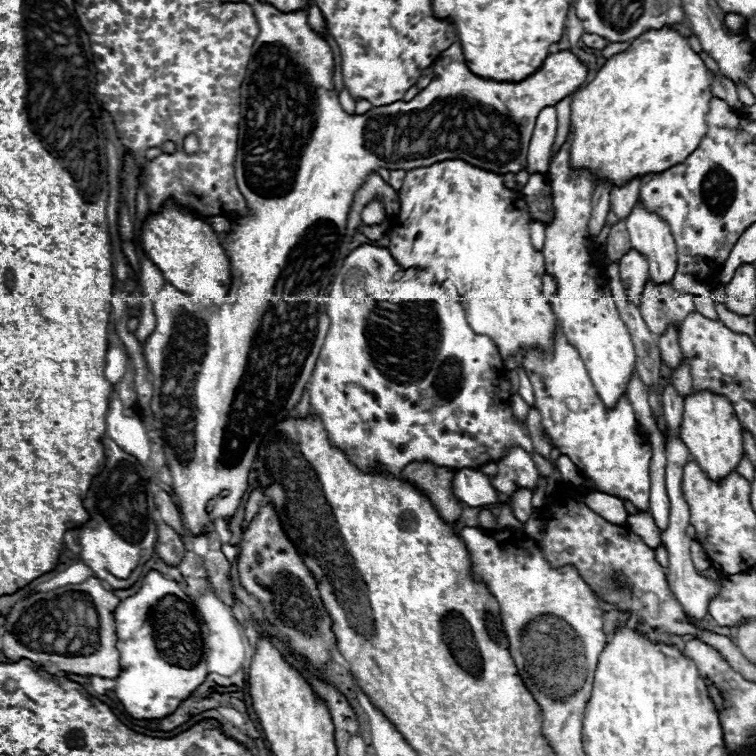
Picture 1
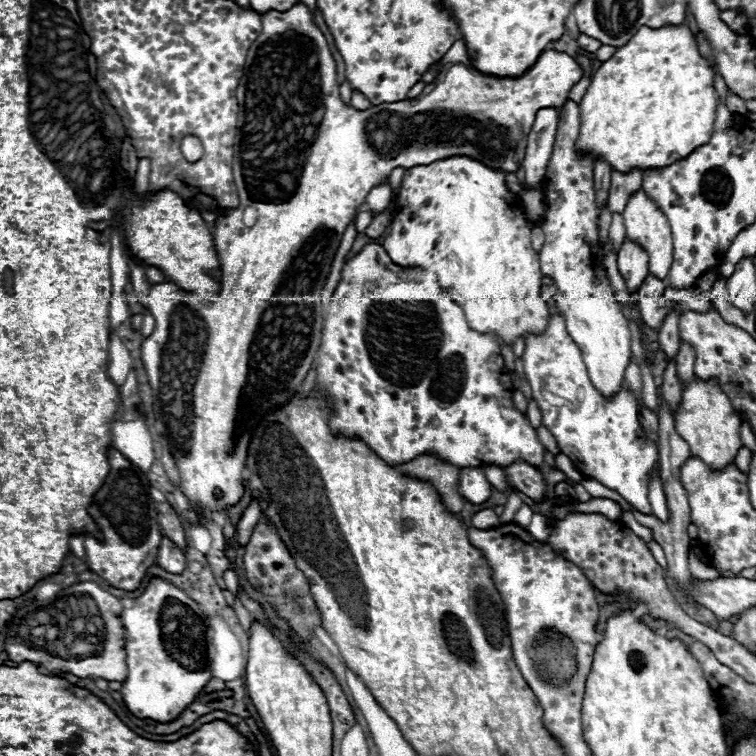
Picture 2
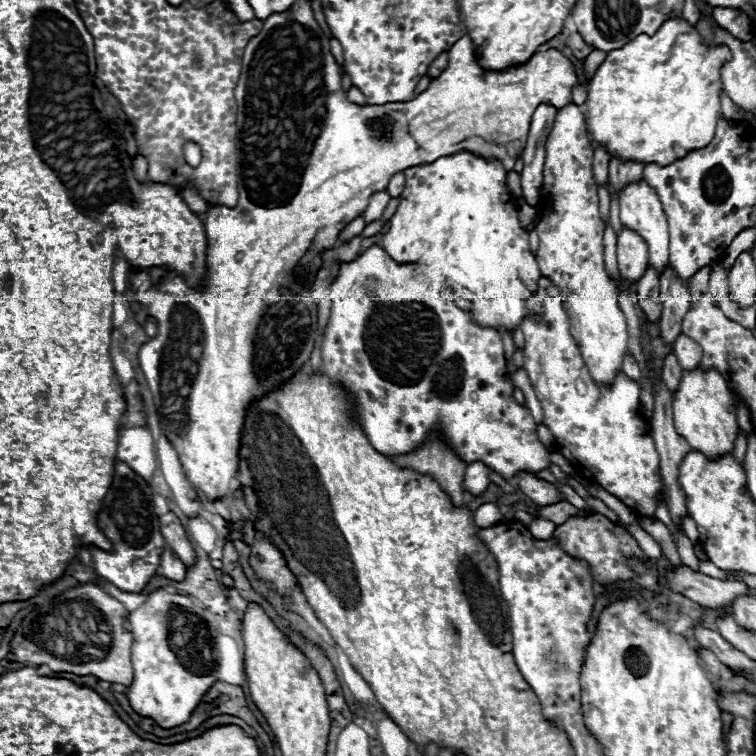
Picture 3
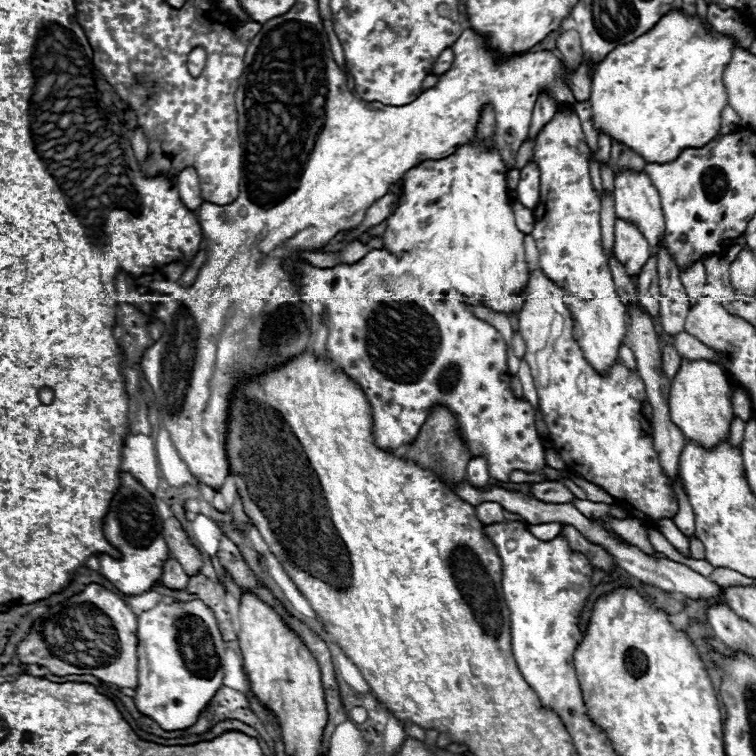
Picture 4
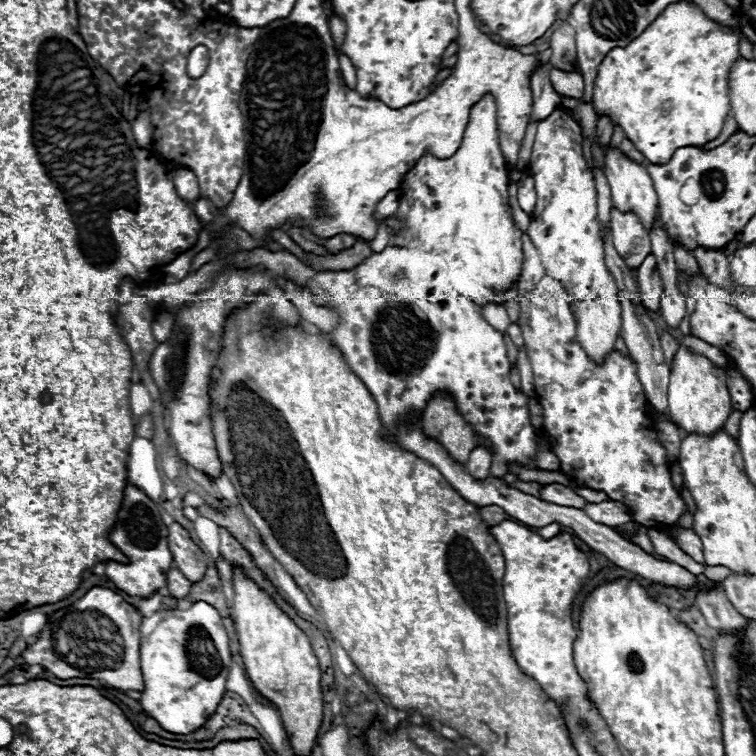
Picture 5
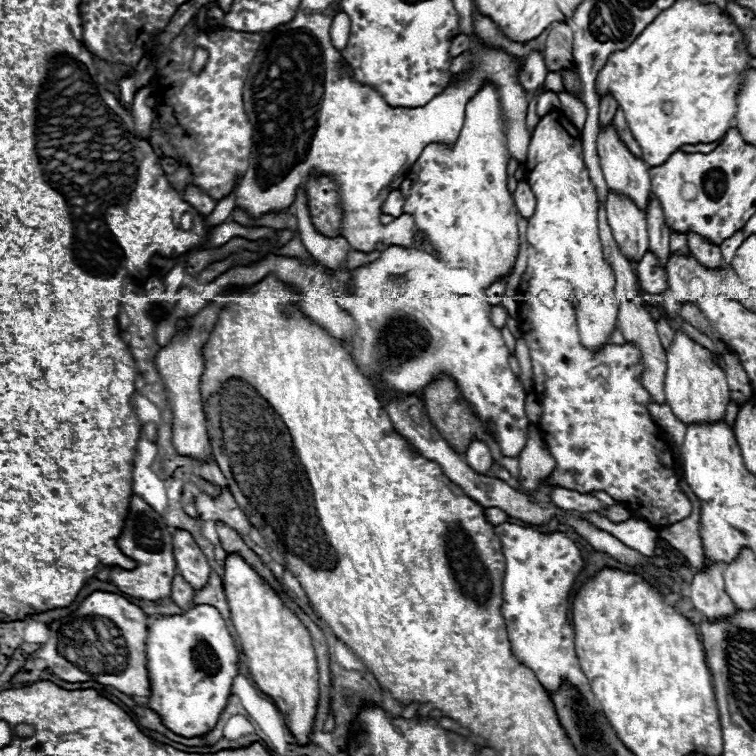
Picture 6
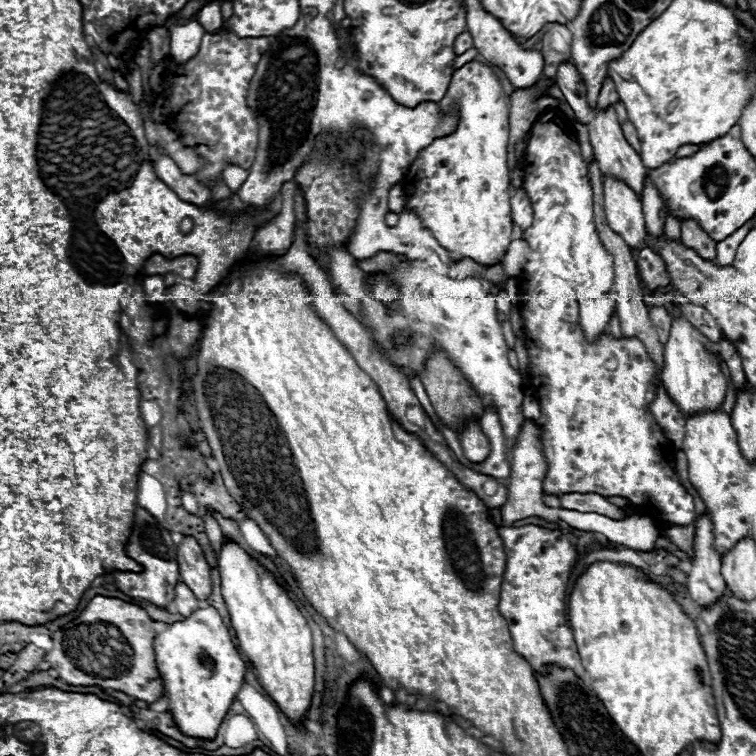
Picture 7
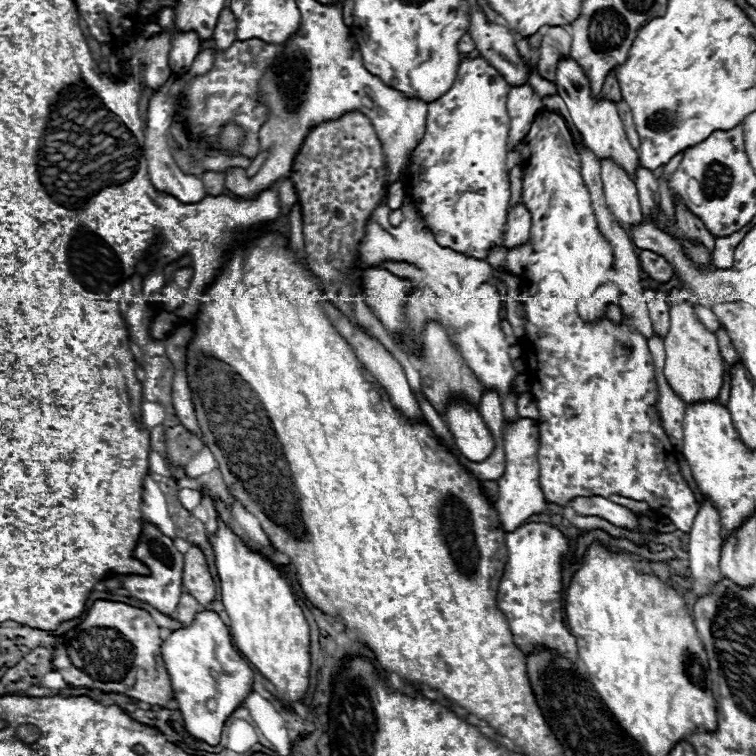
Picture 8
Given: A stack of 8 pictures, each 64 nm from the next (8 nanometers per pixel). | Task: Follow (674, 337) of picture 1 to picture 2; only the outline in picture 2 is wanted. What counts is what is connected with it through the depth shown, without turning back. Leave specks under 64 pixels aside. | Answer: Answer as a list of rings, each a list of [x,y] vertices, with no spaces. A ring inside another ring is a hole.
[[[672,312],[668,314],[668,318],[664,320],[660,332],[658,332],[658,344],[660,350],[668,356],[668,360],[674,360],[680,348],[680,334],[678,334],[678,322],[680,322],[680,314]]]

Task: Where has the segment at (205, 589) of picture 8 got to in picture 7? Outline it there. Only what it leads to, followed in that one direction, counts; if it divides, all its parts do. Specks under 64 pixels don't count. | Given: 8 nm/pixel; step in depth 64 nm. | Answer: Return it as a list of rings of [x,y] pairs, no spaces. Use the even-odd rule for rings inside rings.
[[[184,536],[178,546],[176,560],[180,566],[180,580],[196,594],[198,600],[204,600],[212,592],[210,566],[202,554],[202,548],[192,536]]]

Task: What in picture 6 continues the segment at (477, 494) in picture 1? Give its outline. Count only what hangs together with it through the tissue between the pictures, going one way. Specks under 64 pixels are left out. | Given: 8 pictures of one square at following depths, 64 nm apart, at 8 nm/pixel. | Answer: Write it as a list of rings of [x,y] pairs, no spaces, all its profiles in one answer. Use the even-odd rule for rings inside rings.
[[[472,442],[472,446],[468,446],[466,462],[474,472],[488,474],[490,466],[492,466],[492,456],[490,456],[488,446],[484,442]]]

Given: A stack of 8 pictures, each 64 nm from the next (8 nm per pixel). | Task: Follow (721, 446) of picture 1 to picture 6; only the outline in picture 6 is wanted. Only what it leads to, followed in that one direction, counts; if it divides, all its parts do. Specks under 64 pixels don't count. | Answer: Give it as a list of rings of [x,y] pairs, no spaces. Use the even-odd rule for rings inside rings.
[[[678,330],[674,334],[674,342],[670,350],[666,352],[666,360],[668,360],[668,374],[664,382],[666,384],[664,392],[666,392],[666,402],[672,408],[674,416],[686,426],[702,424],[702,422],[708,422],[708,424],[720,422],[726,414],[730,394],[728,394],[726,374],[716,364],[712,354],[704,346],[688,338],[682,330]]]

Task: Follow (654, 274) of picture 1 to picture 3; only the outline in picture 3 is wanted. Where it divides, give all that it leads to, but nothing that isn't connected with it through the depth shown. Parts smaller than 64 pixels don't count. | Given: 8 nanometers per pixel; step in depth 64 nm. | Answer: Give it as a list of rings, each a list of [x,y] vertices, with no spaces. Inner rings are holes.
[[[640,180],[638,184],[630,184],[620,192],[620,220],[626,228],[644,238],[650,254],[650,266],[656,268],[656,272],[660,274],[668,266],[668,246],[670,246],[668,222],[656,192],[644,180]]]

